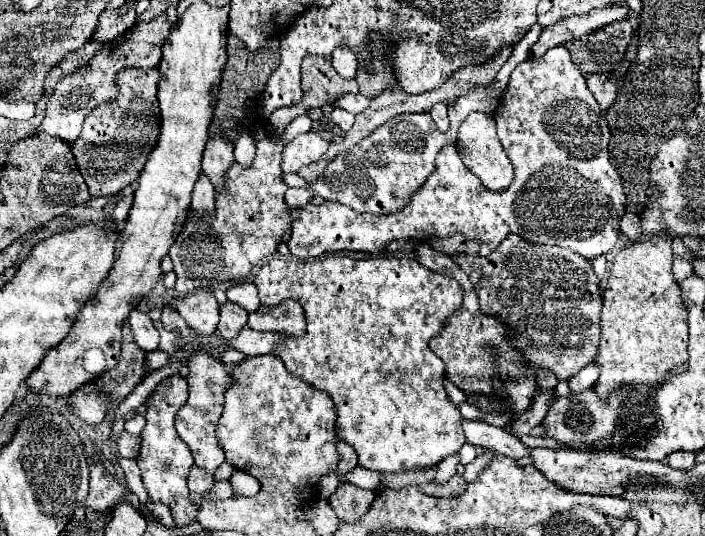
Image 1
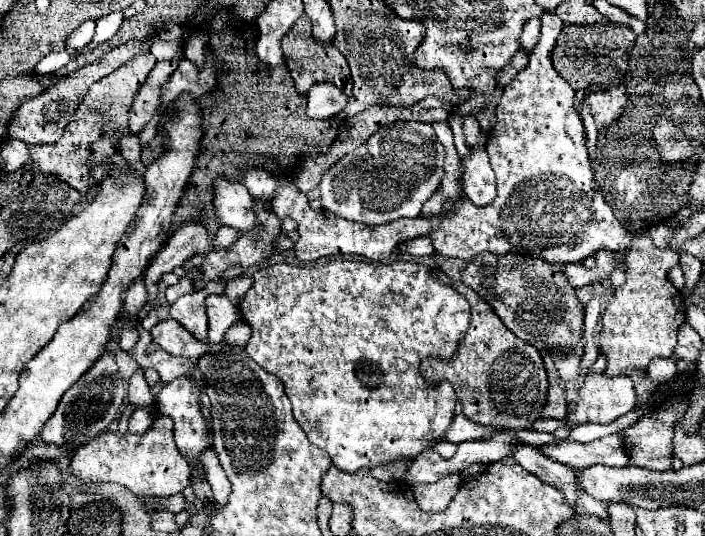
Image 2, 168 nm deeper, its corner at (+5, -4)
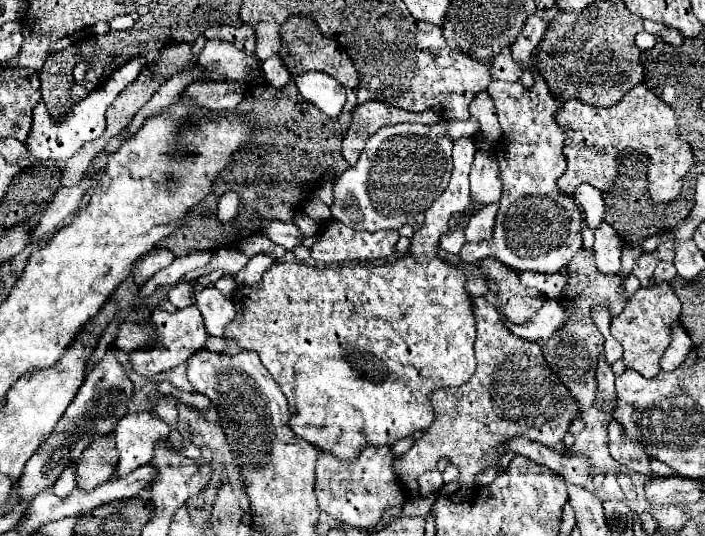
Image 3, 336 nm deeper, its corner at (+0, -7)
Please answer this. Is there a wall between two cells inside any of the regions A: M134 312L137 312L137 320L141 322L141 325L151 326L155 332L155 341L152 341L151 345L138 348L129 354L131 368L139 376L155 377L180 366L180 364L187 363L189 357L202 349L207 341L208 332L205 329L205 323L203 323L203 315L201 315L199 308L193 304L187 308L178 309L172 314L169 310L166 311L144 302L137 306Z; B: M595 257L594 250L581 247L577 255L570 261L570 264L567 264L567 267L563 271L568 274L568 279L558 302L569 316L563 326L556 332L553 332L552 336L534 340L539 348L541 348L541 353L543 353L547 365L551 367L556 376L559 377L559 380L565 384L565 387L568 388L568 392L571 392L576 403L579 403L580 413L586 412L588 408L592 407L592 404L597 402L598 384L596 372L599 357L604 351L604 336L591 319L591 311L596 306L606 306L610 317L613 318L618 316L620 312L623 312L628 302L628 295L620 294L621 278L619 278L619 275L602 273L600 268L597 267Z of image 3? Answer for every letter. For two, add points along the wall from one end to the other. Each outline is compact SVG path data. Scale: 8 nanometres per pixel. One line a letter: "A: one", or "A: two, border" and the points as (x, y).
A: one
B: one

